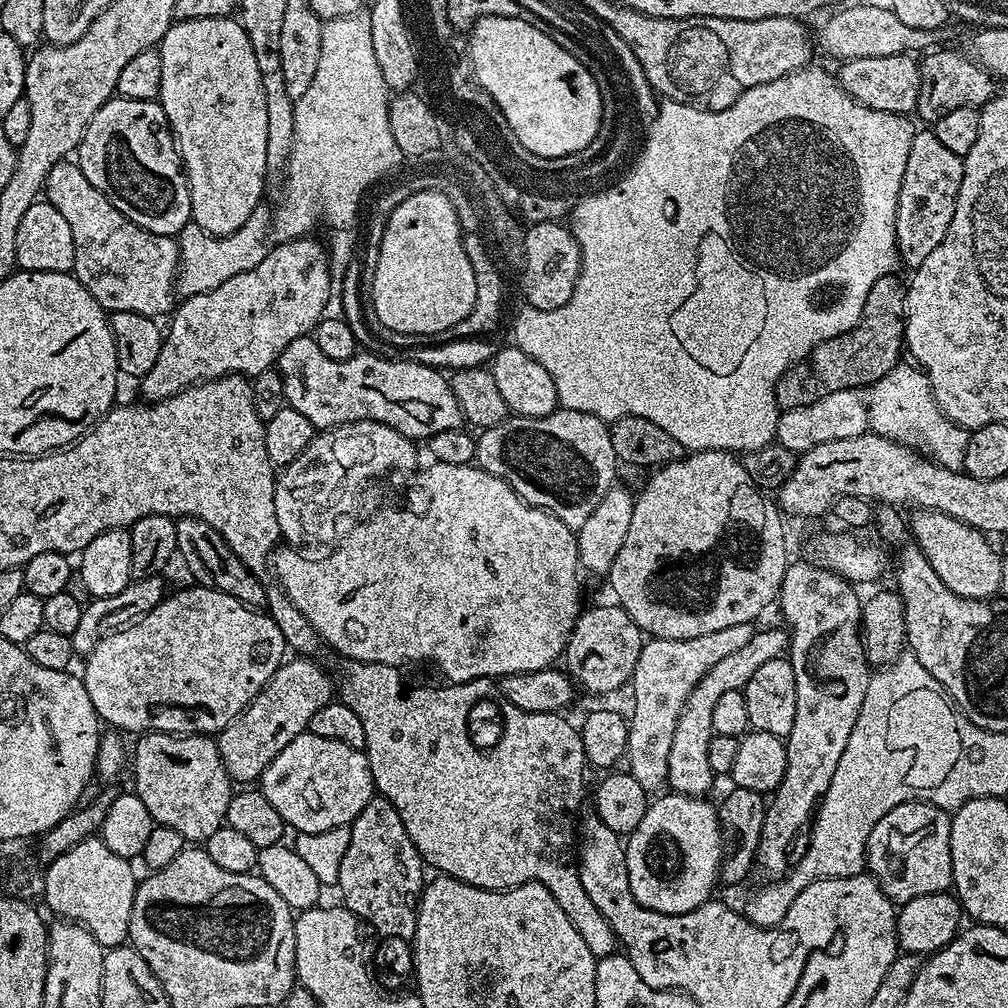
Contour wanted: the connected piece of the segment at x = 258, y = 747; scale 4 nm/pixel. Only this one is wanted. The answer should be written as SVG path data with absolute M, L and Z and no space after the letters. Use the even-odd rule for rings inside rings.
M312 658L285 659L280 669L272 676L272 680L266 682L264 689L220 731L218 734L220 757L225 770L233 781L259 781L266 766L270 766L270 762L274 762L274 758L278 758L278 754L282 750L286 750L286 746L290 746L290 742L294 742L294 738L298 738L302 733L308 731L308 723L310 718L314 718L314 710L322 710L322 706L333 703L333 677L331 680L316 663L317 661Z

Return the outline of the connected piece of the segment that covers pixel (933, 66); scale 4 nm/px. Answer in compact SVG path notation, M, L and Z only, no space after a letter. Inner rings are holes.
M929 51L919 61L920 85L918 86L915 115L921 116L928 123L925 125L928 126L935 126L939 120L946 118L946 114L950 114L950 110L958 110L959 108L979 110L998 91L998 84L992 73L987 72L981 64L977 64L975 59L969 58L967 55L964 57L960 52L940 51Z

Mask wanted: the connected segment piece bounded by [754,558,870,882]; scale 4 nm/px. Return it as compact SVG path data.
M804 558L797 564L796 561L789 563L782 578L778 605L784 611L783 623L790 633L786 659L792 663L794 670L794 726L790 726L790 734L786 738L786 774L782 774L782 782L767 801L762 838L756 851L754 872L764 882L779 880L789 871L788 847L804 827L804 831L809 827L826 790L830 790L834 770L838 770L838 761L846 751L850 730L854 730L858 710L862 710L862 702L866 698L870 665L862 639L862 596L855 591L859 592L843 576Z

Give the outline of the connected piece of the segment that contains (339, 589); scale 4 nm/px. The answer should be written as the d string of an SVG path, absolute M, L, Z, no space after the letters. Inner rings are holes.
M435 462L429 465L429 468L421 467L415 473L416 485L408 496L408 509L405 512L395 512L394 509L388 508L377 516L369 515L361 519L348 535L329 551L333 552L325 560L307 560L304 557L307 555L299 551L289 550L284 546L277 547L270 557L270 572L275 583L280 585L290 602L294 602L294 606L298 606L302 614L306 614L306 622L314 626L321 641L327 647L329 644L334 651L341 652L344 658L352 662L382 662L405 666L404 664L420 664L425 660L426 663L433 664L445 676L443 679L450 684L476 682L479 681L479 676L499 678L553 667L563 657L564 647L568 645L568 635L572 633L576 617L582 611L576 532L567 528L549 512L530 506L525 500L520 499L518 493L502 478L494 478L494 474L482 470L479 466L450 466Z

